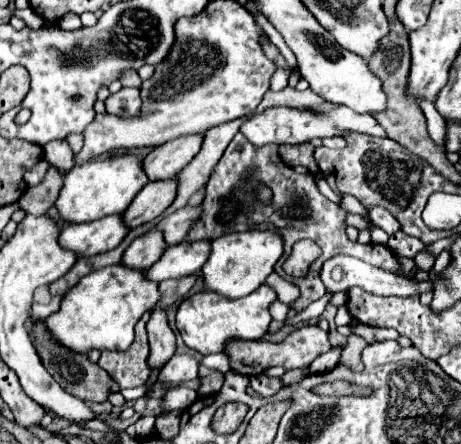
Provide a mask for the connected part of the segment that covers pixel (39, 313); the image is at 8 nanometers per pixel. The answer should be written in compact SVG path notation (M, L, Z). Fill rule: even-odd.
M56 296L56 298L52 298L48 304L34 304L34 306L32 306L32 316L30 316L30 318L32 318L34 322L44 320L44 318L50 316L52 312L56 312L56 308L60 306L60 300L62 300L62 298Z

